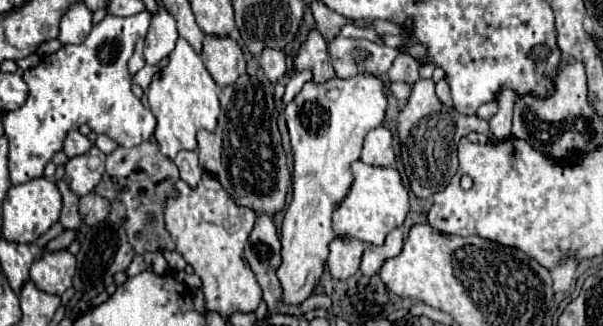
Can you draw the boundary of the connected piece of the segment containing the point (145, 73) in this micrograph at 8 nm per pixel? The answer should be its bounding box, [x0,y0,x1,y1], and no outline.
[132,58,168,91]

